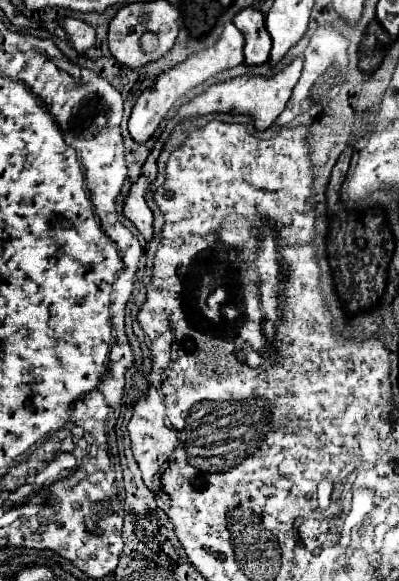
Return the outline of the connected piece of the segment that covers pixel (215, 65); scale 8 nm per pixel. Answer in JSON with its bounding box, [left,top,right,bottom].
[129,22,245,142]

